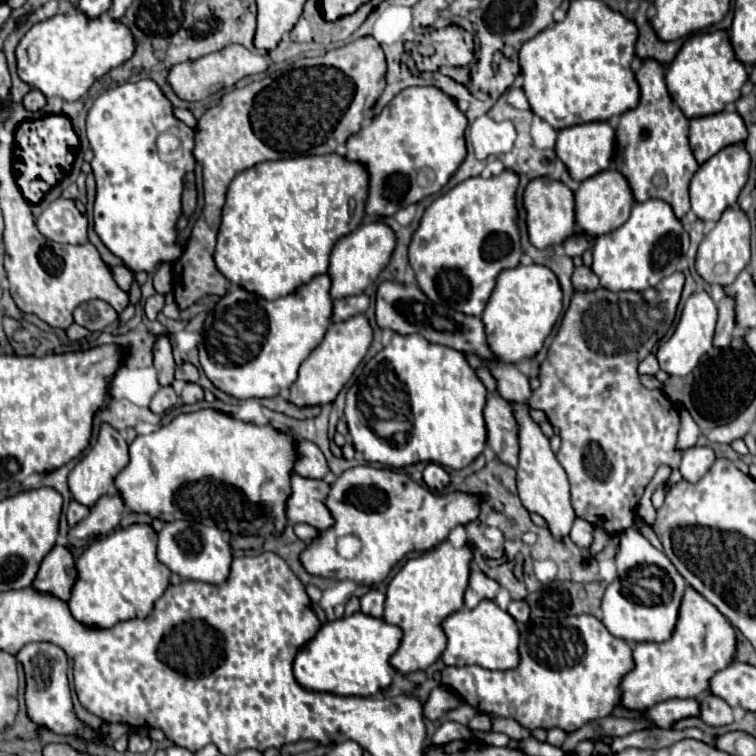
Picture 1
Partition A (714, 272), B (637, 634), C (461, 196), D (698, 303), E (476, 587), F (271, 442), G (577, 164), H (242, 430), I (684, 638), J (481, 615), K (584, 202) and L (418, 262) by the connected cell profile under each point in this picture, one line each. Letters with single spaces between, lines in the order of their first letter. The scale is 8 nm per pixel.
A
B
C L
D
E
F H
G
I
J
K

